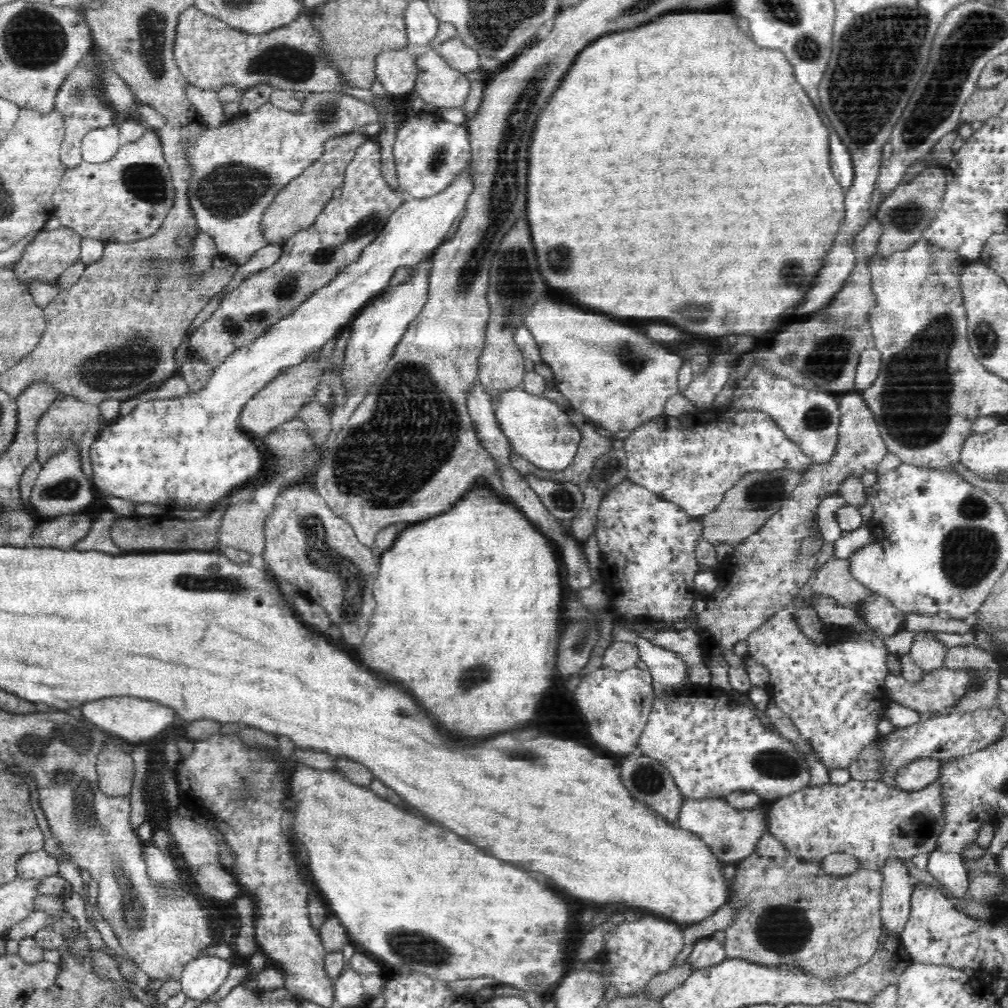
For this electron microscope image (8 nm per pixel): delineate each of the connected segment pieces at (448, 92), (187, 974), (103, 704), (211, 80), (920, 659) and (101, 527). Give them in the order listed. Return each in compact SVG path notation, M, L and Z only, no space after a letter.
M432 49L414 57L417 70L415 92L426 104L453 110L466 102L469 81L456 72Z
M200 954L185 964L179 979L181 991L188 999L202 1001L218 990L231 967L228 959Z
M105 698L82 704L82 716L98 727L124 738L132 744L148 744L156 736L164 734L170 726L177 726L177 714L171 708L160 706L154 701L140 700L140 698Z
M192 6L182 15L178 24L174 55L193 87L203 90L217 92L230 84L245 92L264 84L271 86L274 91L304 92L308 95L340 91L345 86L339 85L335 70L330 69L330 65L323 60L319 38L312 30L305 12L301 20L289 29L251 37L251 34L230 29Z
M926 635L916 637L909 649L910 661L925 673L936 673L943 667L946 658L945 646Z
M104 511L93 521L92 527L86 536L76 540L70 548L76 552L98 552L108 555L123 553L110 541L110 527L120 519L127 519L112 511Z

